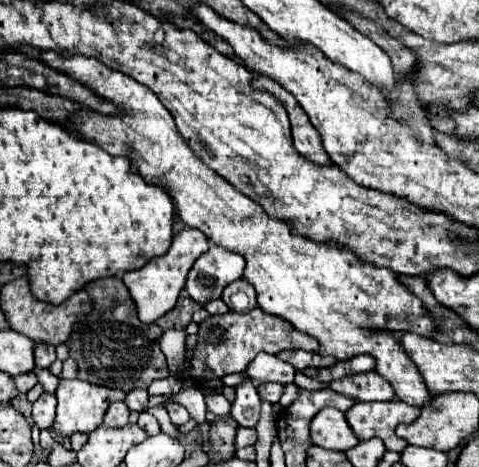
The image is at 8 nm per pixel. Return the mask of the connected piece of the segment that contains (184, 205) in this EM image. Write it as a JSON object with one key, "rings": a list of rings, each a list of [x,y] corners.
{"rings":[[[26,45],[18,47],[18,51],[38,57],[52,69],[66,73],[96,95],[120,107],[120,115],[106,117],[102,113],[80,109],[74,119],[74,131],[70,133],[78,139],[96,143],[110,155],[128,155],[132,169],[142,175],[146,183],[162,185],[170,193],[180,219],[188,227],[202,231],[212,243],[242,255],[246,259],[244,279],[256,289],[260,309],[286,317],[286,321],[298,331],[318,339],[318,351],[322,355],[348,361],[368,353],[376,361],[376,373],[392,383],[398,399],[414,407],[430,405],[432,395],[394,333],[412,331],[432,339],[436,323],[426,305],[398,281],[394,271],[362,263],[346,249],[336,249],[334,245],[316,243],[296,235],[290,223],[286,225],[286,221],[270,217],[262,205],[240,193],[232,183],[198,159],[178,133],[170,111],[164,109],[158,97],[154,97],[154,91],[138,85],[132,77],[106,69],[106,65],[92,57],[64,59],[54,51],[40,53]]]}

